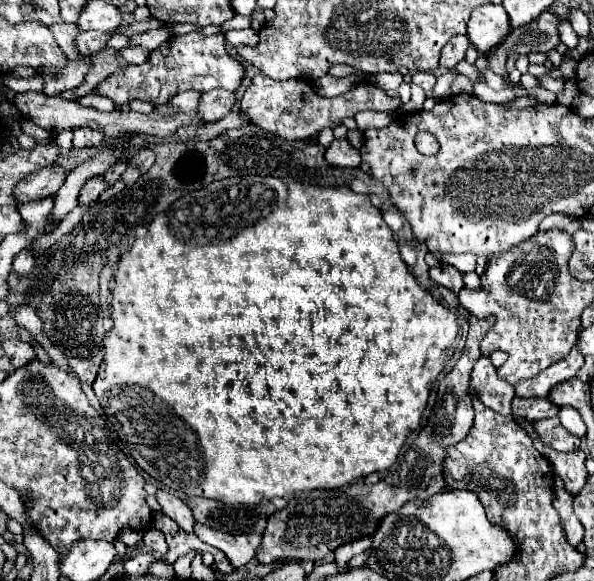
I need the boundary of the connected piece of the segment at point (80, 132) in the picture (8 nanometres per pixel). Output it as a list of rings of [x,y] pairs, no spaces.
[[[76,127],[74,129],[74,147],[100,147],[102,135],[98,131],[92,129],[84,129],[84,127]]]

